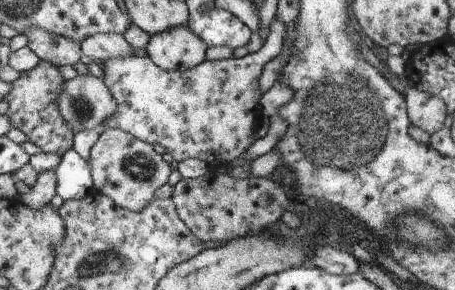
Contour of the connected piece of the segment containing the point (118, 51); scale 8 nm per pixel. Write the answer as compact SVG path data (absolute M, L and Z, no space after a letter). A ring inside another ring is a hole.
M95 33L80 42L81 53L85 57L105 61L111 57L131 57L135 55L131 46L123 35L119 33Z

